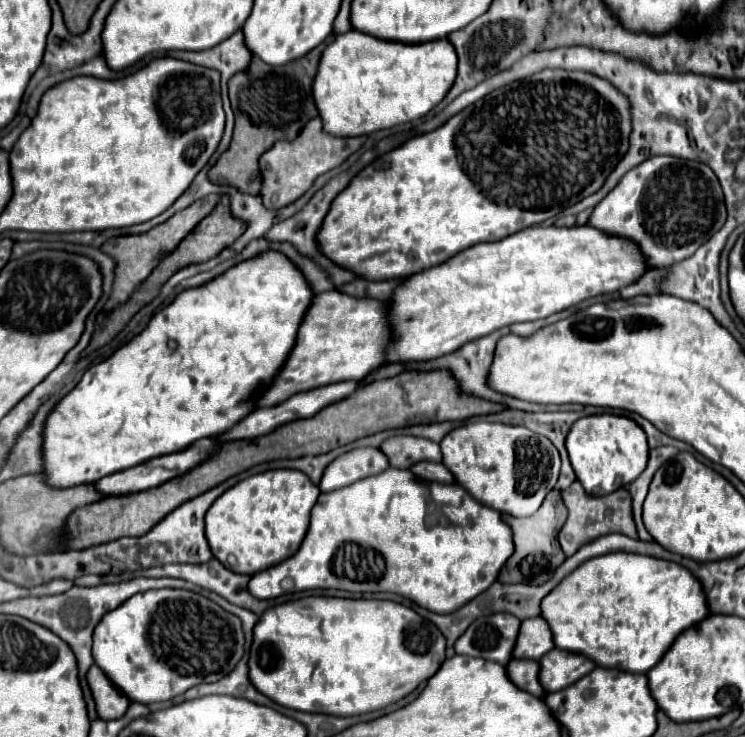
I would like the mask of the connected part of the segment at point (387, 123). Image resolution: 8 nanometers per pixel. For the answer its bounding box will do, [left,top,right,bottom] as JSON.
[312,30,458,138]

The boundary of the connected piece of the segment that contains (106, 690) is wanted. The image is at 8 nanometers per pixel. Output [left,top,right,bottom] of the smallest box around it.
[86,664,130,720]

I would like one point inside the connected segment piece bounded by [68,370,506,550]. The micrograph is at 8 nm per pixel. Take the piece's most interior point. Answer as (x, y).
(412, 397)

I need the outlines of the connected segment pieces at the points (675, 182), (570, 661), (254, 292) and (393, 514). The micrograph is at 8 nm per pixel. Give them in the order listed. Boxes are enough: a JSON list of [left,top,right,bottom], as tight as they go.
[[588,156,726,268],[540,650,596,694],[44,250,312,488],[250,468,514,614]]

